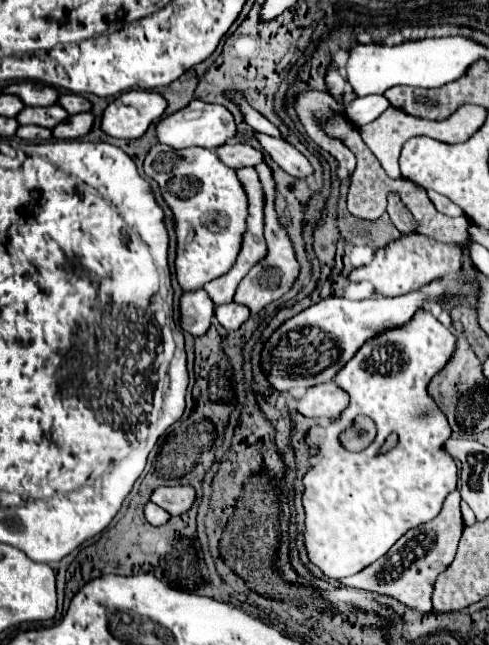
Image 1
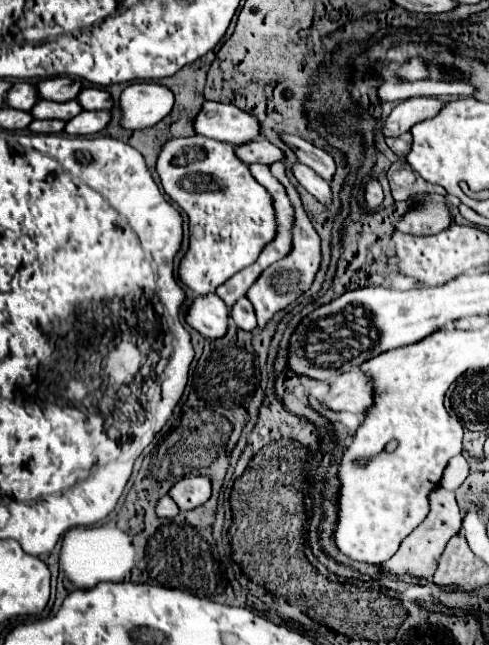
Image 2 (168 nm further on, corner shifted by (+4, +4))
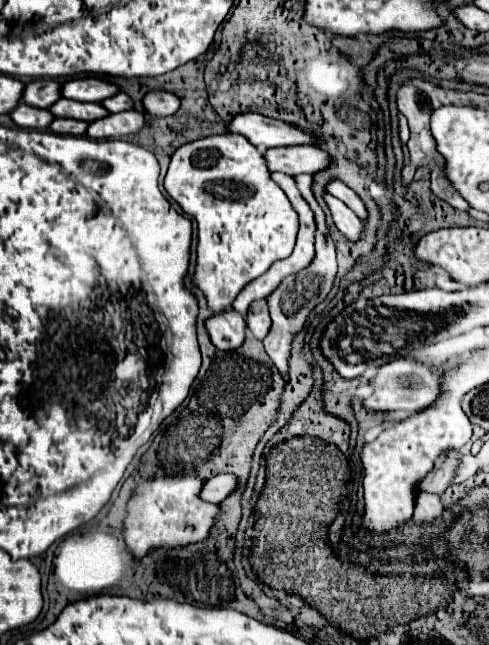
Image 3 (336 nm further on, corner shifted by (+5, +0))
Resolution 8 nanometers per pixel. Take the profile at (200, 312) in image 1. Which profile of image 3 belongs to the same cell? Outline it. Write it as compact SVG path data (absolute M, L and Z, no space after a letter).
M224 311L222 315L214 315L206 321L208 335L216 349L234 351L244 343L246 337L246 321L238 311Z

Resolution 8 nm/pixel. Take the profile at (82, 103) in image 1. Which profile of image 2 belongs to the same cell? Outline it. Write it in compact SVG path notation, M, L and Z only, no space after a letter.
M81 89L77 95L77 103L81 103L83 109L111 109L113 99L103 89Z

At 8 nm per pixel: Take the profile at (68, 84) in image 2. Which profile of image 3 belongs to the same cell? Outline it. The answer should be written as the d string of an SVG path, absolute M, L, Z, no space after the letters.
M76 77L64 83L62 97L76 99L76 101L104 101L118 93L120 87L116 83L110 83L102 77Z

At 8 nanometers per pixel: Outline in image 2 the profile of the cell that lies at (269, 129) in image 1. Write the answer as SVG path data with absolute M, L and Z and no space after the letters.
M279 135L281 137L281 141L287 145L287 147L291 147L293 151L295 151L295 155L297 155L297 159L301 161L301 163L305 163L307 167L311 167L311 169L315 169L323 179L331 179L333 177L333 173L335 173L335 163L333 163L333 159L323 151L323 149L317 149L315 145L311 145L309 141L305 141L305 139L301 139L301 137L295 137L295 135Z

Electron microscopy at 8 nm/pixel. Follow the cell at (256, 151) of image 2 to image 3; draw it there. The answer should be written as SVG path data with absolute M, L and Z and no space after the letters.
M292 145L292 147L274 147L264 153L270 171L282 171L286 175L308 173L314 175L330 167L332 157L328 151L312 145Z

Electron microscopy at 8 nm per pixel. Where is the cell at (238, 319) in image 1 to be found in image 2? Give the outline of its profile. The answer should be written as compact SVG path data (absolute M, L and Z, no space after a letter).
M241 297L233 307L231 307L231 313L229 317L237 323L237 327L241 327L243 331L253 331L257 327L257 321L255 321L255 313L253 313L253 305L249 303L249 299Z

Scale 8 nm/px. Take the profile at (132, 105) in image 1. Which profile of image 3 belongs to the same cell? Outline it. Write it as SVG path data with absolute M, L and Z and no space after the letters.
M150 91L144 97L144 107L152 117L168 117L178 111L180 97L168 91Z

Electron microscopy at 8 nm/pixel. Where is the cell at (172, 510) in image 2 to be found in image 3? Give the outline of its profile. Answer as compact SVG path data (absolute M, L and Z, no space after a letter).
M168 475L138 479L132 497L126 503L124 517L124 545L134 561L144 559L150 551L166 547L178 549L190 543L200 543L210 537L210 529L218 523L220 505L200 499L200 489L206 479L194 475Z

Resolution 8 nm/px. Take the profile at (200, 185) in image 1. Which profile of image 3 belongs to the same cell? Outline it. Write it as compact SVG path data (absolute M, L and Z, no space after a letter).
M240 133L212 135L178 147L172 155L164 187L168 195L182 207L182 211L192 215L198 223L198 267L194 281L204 291L214 313L232 309L236 295L246 283L264 275L274 261L286 259L294 249L298 215L286 193L270 179L264 153L260 153Z

